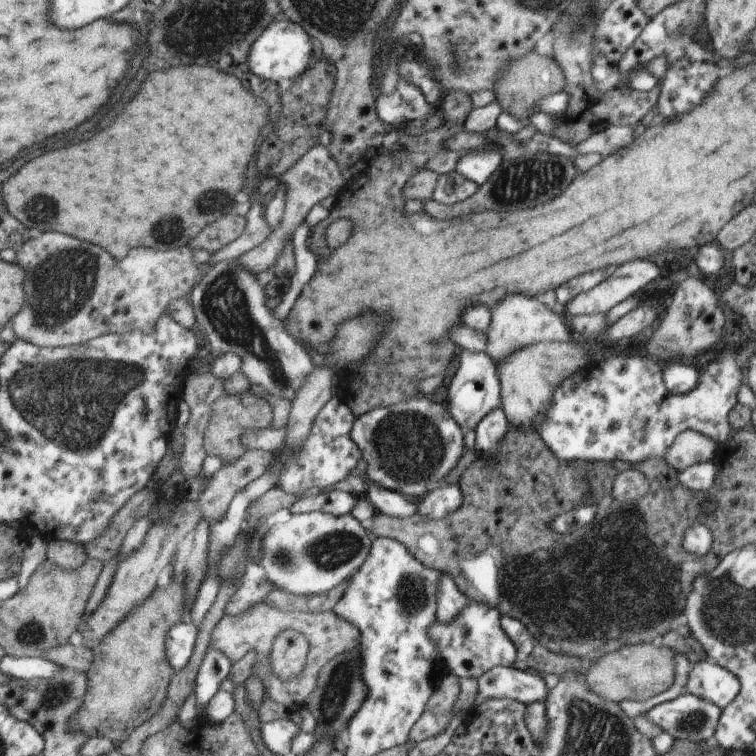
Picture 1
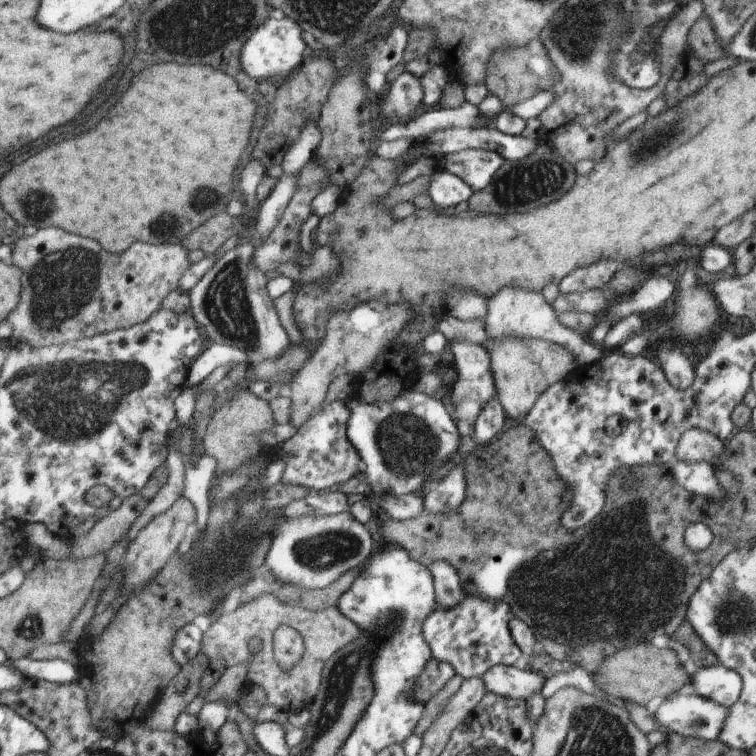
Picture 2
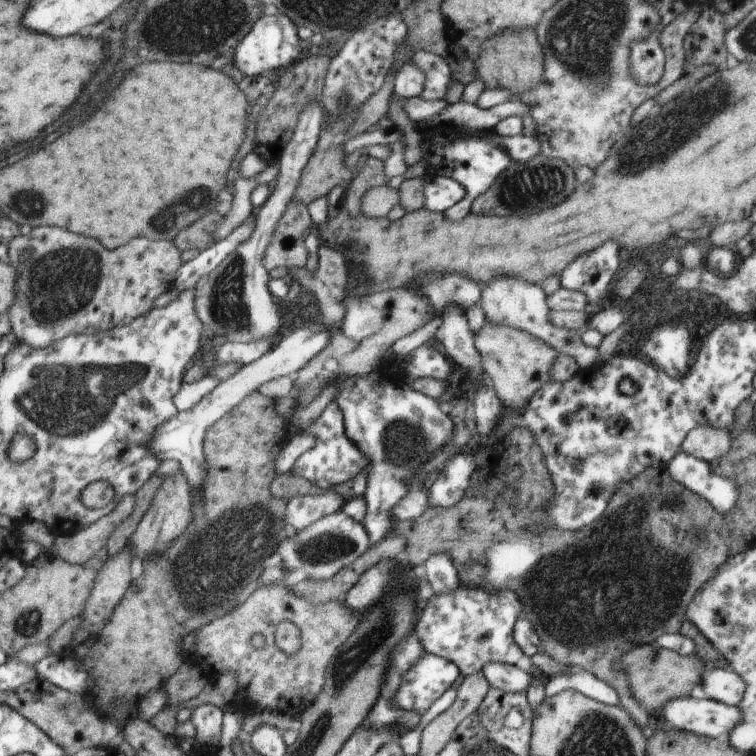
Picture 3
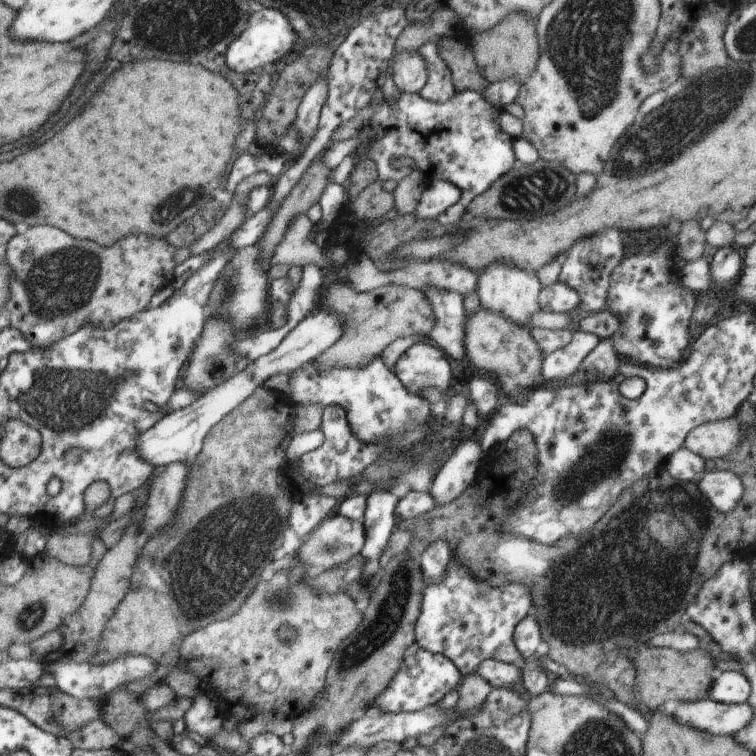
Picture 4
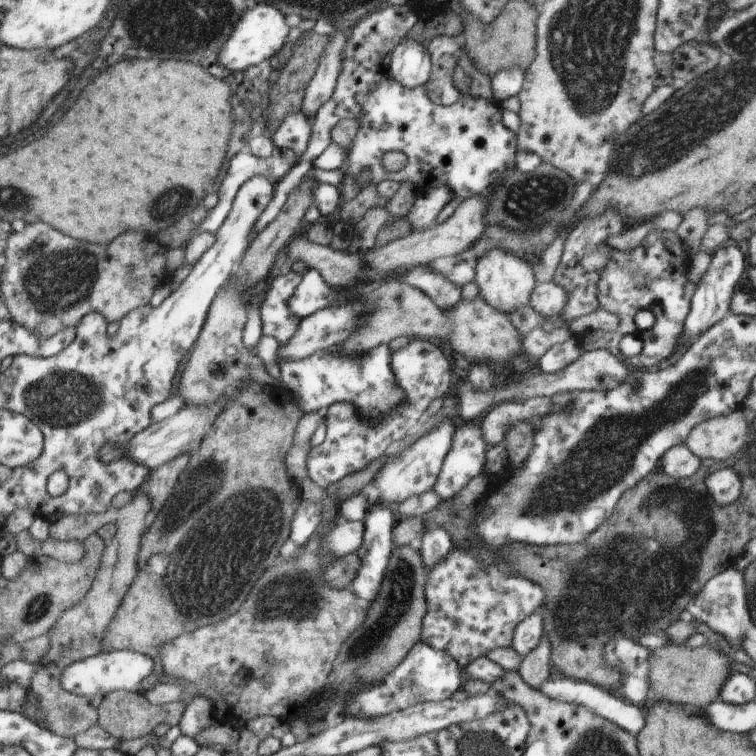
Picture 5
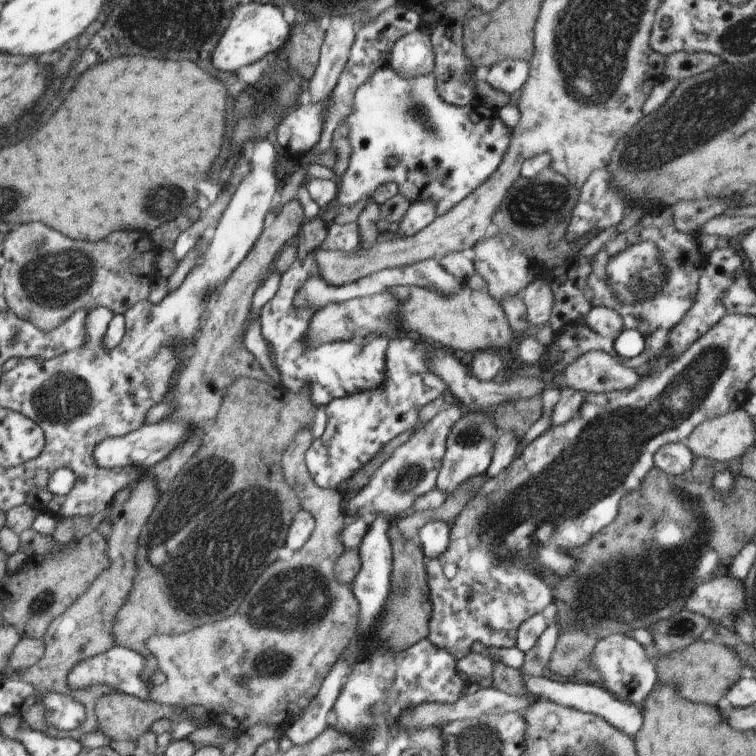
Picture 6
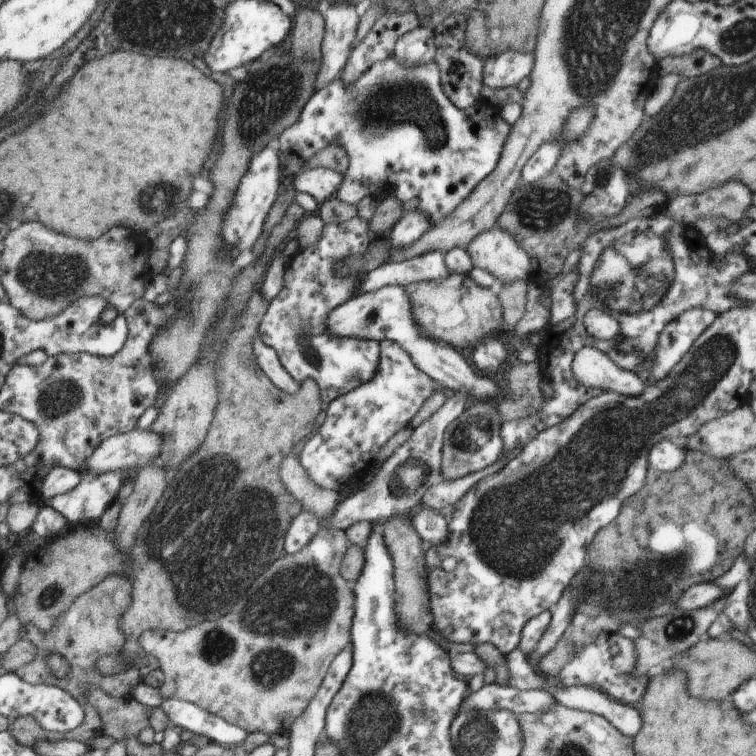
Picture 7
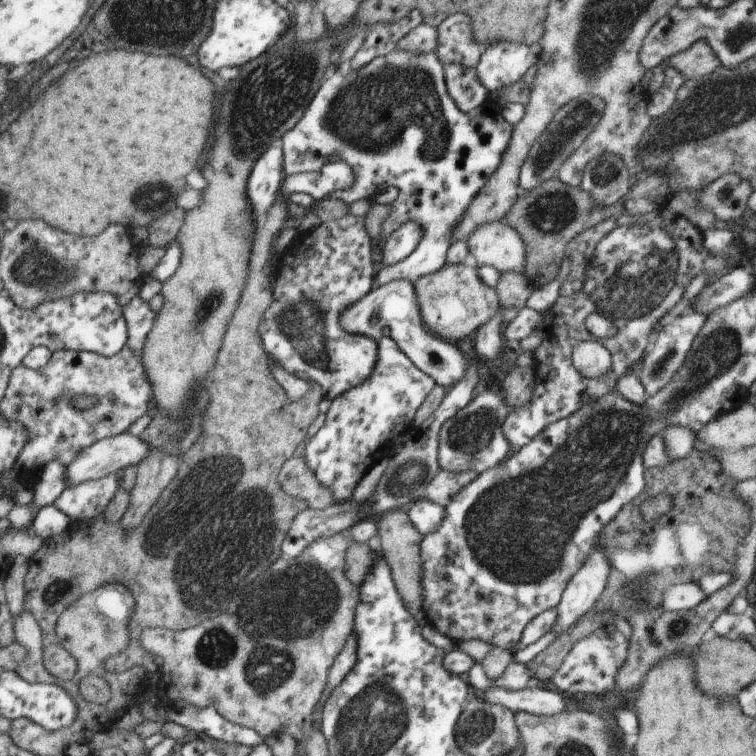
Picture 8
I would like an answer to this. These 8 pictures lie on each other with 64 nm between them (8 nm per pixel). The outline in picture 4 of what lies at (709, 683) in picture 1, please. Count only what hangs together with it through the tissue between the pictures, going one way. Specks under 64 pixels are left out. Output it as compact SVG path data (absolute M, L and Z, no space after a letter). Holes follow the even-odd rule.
M738 670L718 672L707 690L710 699L731 705L746 703L750 691L749 680Z

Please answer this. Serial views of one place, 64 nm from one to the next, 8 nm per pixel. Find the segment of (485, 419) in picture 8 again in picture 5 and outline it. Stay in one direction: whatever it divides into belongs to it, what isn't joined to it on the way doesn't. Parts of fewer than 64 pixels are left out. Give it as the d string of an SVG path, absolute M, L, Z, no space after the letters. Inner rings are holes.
M464 423L463 426L455 430L453 433L452 448L450 448L443 460L432 490L441 498L441 502L450 501L474 476L484 473L488 448L488 444L484 442L481 428L478 428L475 424Z

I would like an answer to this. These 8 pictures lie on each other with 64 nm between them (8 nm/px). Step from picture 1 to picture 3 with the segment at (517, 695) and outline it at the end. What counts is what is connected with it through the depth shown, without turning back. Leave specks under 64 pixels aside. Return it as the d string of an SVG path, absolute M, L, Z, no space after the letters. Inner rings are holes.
M488 663L482 674L492 689L500 689L505 693L526 693L533 683L533 672L526 672L517 665Z

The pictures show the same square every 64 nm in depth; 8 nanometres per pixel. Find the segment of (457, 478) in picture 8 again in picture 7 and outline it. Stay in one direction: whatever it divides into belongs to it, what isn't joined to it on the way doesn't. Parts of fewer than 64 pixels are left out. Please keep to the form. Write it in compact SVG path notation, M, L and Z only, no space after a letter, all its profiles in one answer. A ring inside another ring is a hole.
M524 446L514 448L510 454L506 454L506 458L499 458L496 462L488 466L488 468L484 468L484 470L472 472L472 474L455 481L442 480L440 483L432 485L424 493L419 506L439 511L440 508L448 506L448 504L458 502L477 482L486 476L499 471L500 468L503 468L509 462L509 460L518 456L523 449Z

